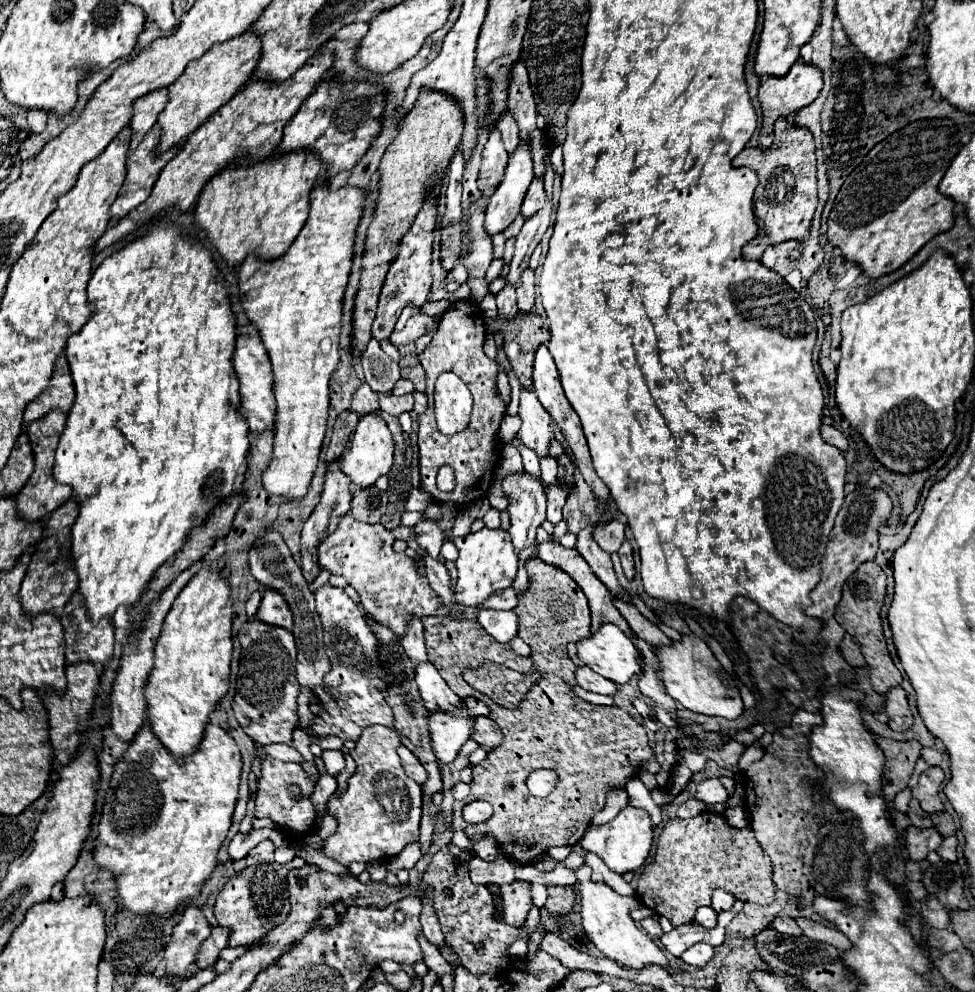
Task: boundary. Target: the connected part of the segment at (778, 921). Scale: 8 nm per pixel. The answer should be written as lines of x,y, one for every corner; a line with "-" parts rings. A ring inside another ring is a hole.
777,916
777,918
773,918
773,926
781,934
789,934
789,936
799,936
801,934
801,930
799,930
799,926
793,918
779,918

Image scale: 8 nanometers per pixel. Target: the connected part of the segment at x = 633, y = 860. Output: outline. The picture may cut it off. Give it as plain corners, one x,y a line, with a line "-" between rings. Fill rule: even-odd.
627,806
611,822
601,826
589,826
589,830
585,832
579,844
585,850
595,852
613,872
625,874
625,872
637,870
645,862
645,858
649,856
651,842
653,842
653,828
651,828
651,818
647,810

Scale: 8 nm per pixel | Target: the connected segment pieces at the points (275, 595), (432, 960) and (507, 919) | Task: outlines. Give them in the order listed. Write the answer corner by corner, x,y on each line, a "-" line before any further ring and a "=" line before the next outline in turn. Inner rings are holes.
277,590
263,592
263,600
261,600
261,606
257,610
257,618
261,622
281,626
287,630
293,628
293,616
291,616
289,604
287,604
285,596
281,596
281,592
277,592
=
421,936
421,948
423,948
423,956
425,956
427,968
431,968
437,976
453,973
452,966
443,958
439,948
429,944
423,936
=
517,880
501,886
503,898
503,922
509,926
521,926
531,908
531,884

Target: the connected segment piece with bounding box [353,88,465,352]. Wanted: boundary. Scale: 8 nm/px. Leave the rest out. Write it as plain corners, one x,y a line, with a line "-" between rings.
425,88
423,92
419,92
419,98
413,108
403,116
397,136
393,138
381,158
379,198
375,206
375,216
367,230
365,254
361,258
361,286
353,310
353,334
359,352
365,350
371,338
371,324
375,318
377,298
385,280
385,272
389,268
389,260
393,260
393,252
397,250
397,240
401,240
401,236
409,230
411,220
415,220
419,208
423,206
425,188
439,184
439,174
449,166
449,160
453,158
453,152
461,142
463,128
465,120
461,104
449,94

